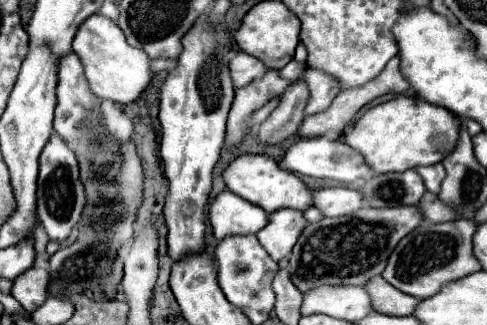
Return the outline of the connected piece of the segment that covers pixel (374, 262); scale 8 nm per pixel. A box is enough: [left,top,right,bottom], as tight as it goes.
[290,192,456,292]

